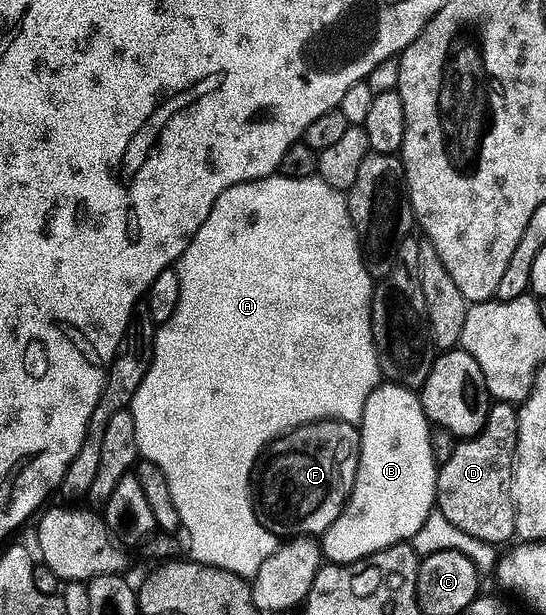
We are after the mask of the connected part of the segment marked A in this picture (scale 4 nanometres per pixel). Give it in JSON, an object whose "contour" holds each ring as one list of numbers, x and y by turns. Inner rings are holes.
{"contour":[[280,174,271,175,265,180,252,180,224,192,215,202,207,222,203,222,199,234,195,234,191,246,187,246,181,255,176,265,181,287,179,310,175,310,175,318,171,318,171,322,158,327,153,365,143,386,139,386,133,396,131,411,135,418,135,438,140,459,155,465,171,486,171,498,175,498,175,510,179,510,184,535,189,535,193,543,191,556,196,563,222,568,236,576,255,577,260,567,276,554,279,547,278,537,257,521,257,512,253,509,255,492,249,489,249,479,253,476,257,459,260,456,262,459,273,441,282,439,294,428,315,424,319,420,341,420,345,424,360,425,361,419,365,417,367,398,371,398,371,394,381,387,383,377,377,343,373,340,375,281,369,275,366,257,361,255,363,249,351,222,348,199,324,184,320,178,296,180]]}

